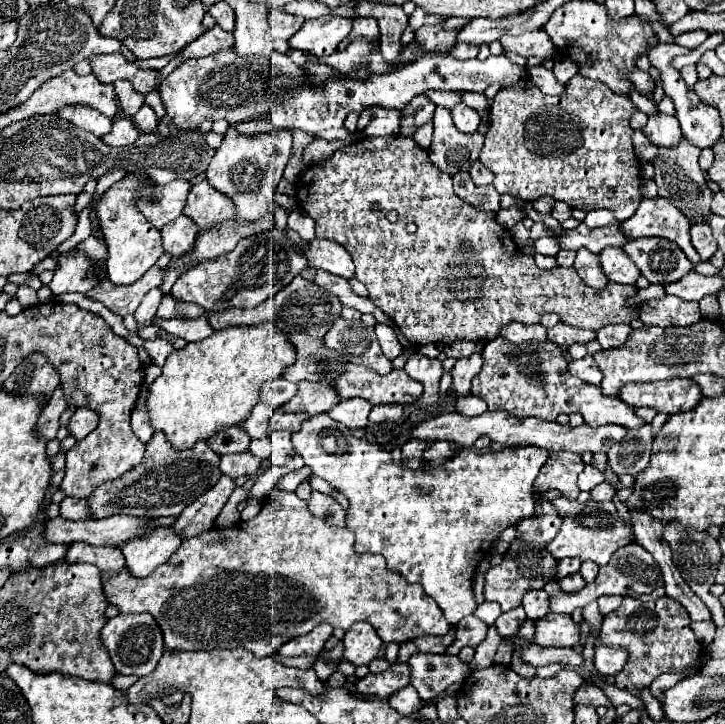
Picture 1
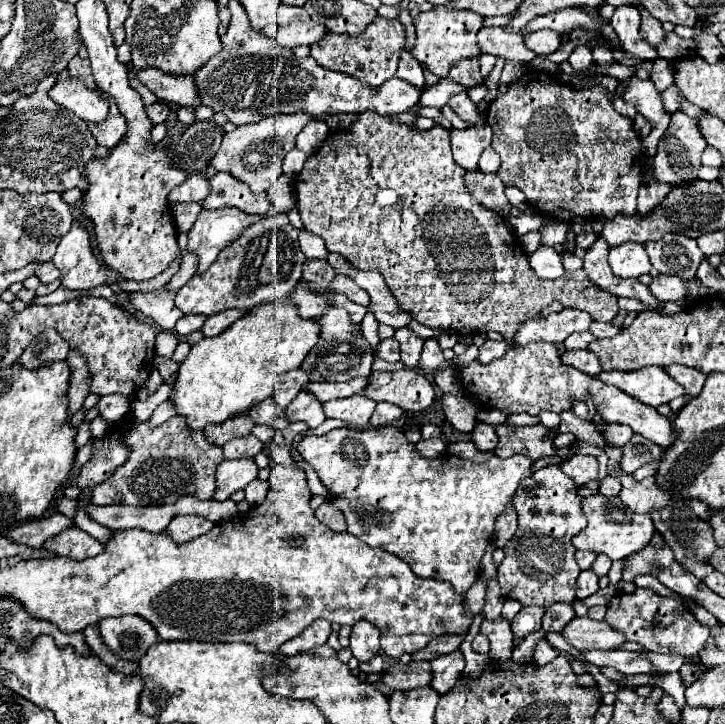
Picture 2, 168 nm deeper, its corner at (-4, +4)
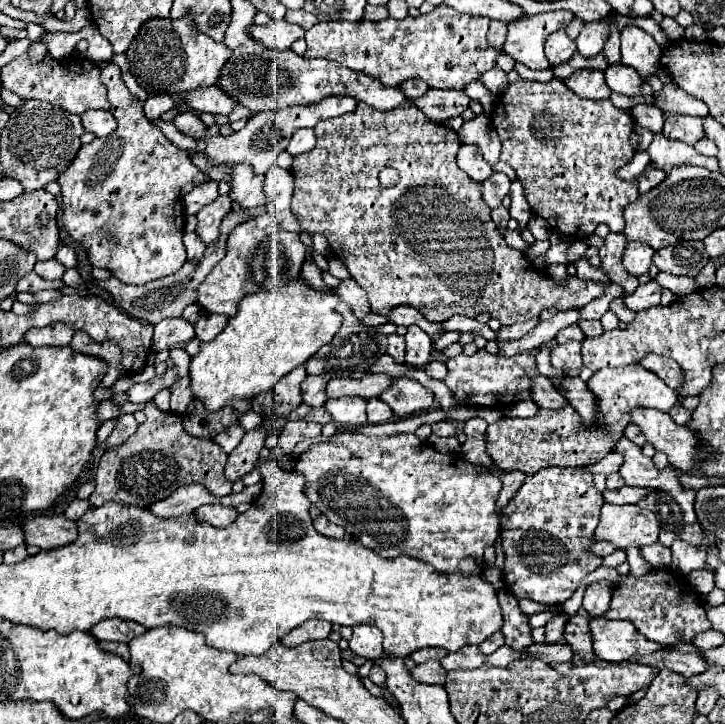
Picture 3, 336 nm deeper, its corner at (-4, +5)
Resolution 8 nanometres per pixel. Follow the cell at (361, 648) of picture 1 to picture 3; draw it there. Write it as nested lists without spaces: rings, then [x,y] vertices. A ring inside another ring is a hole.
[[[361,624],[361,626],[353,628],[349,648],[357,656],[363,656],[367,660],[377,660],[383,656],[381,640],[383,640],[383,636],[381,636],[379,628],[373,628],[371,624]]]

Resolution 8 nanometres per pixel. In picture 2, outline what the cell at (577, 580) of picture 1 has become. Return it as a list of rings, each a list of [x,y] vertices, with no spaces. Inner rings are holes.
[[[591,569],[583,571],[577,579],[577,599],[591,597],[597,591],[599,591],[599,577]]]

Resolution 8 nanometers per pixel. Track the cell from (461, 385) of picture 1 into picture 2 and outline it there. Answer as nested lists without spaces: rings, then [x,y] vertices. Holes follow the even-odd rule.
[[[485,341],[483,347],[479,347],[479,361],[481,363],[489,363],[497,357],[503,357],[507,353],[507,349],[511,347],[511,343],[507,341]]]

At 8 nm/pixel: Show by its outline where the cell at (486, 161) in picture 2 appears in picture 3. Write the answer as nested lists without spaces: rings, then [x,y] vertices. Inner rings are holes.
[[[487,112],[479,114],[471,122],[465,122],[457,131],[462,144],[477,144],[483,152],[483,158],[487,164],[495,166],[499,162],[501,154],[501,140],[493,128],[491,116]]]

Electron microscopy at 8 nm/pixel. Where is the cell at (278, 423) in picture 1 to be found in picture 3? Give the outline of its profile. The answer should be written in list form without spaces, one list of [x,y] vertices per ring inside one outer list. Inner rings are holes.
[[[307,376],[305,378],[305,382],[301,384],[301,394],[303,394],[303,402],[309,408],[319,410],[327,402],[325,384],[327,384],[327,378],[323,378],[323,376]]]

